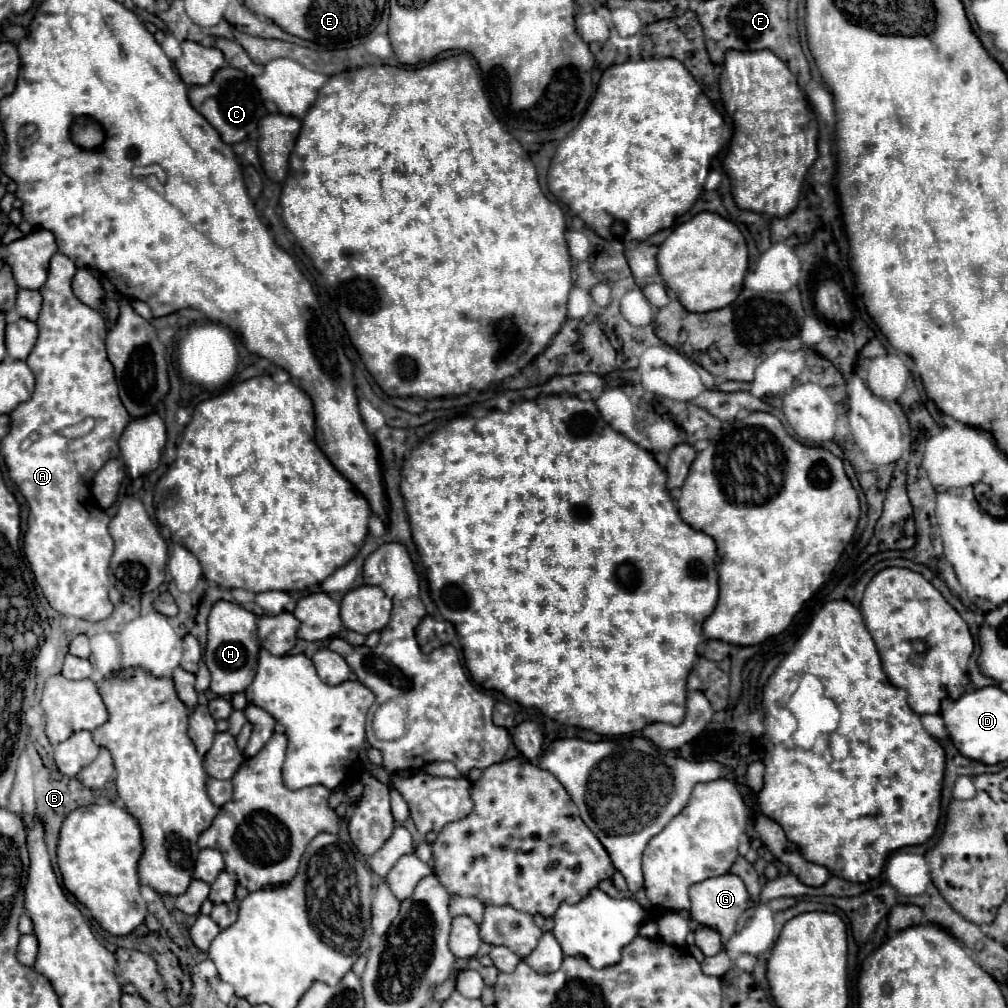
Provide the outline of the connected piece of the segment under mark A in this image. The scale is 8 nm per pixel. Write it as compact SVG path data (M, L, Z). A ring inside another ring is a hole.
M58 253L52 257L48 279L40 289L44 297L44 309L36 321L40 337L32 349L32 357L26 361L36 377L36 391L30 401L10 413L12 425L10 433L2 439L2 455L10 479L22 497L26 497L30 507L28 531L24 533L24 553L50 607L62 615L72 615L86 621L102 621L112 613L112 603L108 599L108 563L114 551L114 541L108 533L110 517L106 513L92 513L88 483L108 459L118 457L118 439L130 423L130 417L124 413L124 405L120 405L116 379L112 377L112 365L108 365L108 355L104 349L104 339L108 333L106 321L100 317L100 313L76 299L70 287L74 273L76 265L72 259ZM86 417L94 417L96 423L86 437L66 439L58 435L60 429L76 425Z

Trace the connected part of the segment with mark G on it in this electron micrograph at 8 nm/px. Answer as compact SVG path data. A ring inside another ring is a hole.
M726 873L726 875L720 875L720 877L712 877L712 879L706 879L702 883L692 885L692 889L690 889L690 901L692 901L690 917L694 921L698 921L700 925L718 931L720 937L722 937L724 947L730 941L730 937L734 935L734 931L736 931L736 923L738 923L740 915L750 905L750 897L746 893L744 881L740 881L740 877L736 877L732 873Z

